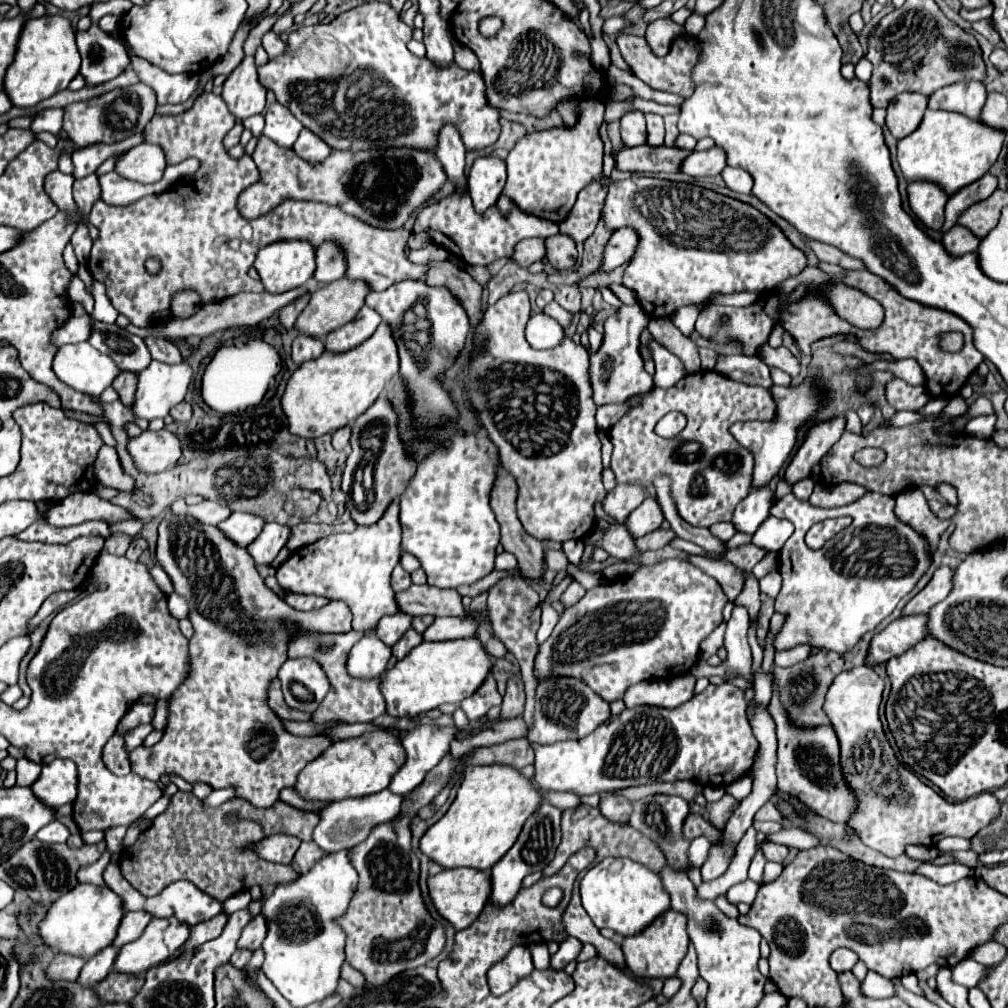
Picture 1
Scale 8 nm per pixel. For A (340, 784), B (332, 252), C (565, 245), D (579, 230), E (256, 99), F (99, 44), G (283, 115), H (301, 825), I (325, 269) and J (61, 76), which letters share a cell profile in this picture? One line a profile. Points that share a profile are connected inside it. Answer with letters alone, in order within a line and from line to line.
A
B I
C
D
E
F
G
H
J

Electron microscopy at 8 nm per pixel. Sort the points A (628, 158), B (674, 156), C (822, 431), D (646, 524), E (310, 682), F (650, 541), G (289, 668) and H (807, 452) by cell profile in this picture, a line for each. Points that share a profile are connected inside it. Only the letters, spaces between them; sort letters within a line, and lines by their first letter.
A B
C H
D
E G
F

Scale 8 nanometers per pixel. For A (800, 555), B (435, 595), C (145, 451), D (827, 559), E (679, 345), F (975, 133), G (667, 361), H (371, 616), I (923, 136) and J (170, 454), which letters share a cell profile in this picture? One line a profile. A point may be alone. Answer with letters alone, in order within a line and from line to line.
A D
B
C J
E
F I
G
H

